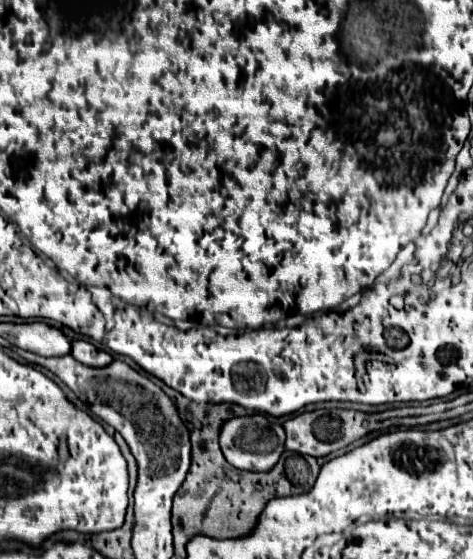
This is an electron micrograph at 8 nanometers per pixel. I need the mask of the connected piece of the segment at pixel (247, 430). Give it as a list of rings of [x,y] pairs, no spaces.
[[[245,415],[245,417],[233,417],[227,423],[223,423],[219,433],[219,445],[225,455],[225,459],[245,471],[269,471],[281,457],[285,449],[285,431],[279,423],[271,423],[265,415]]]

